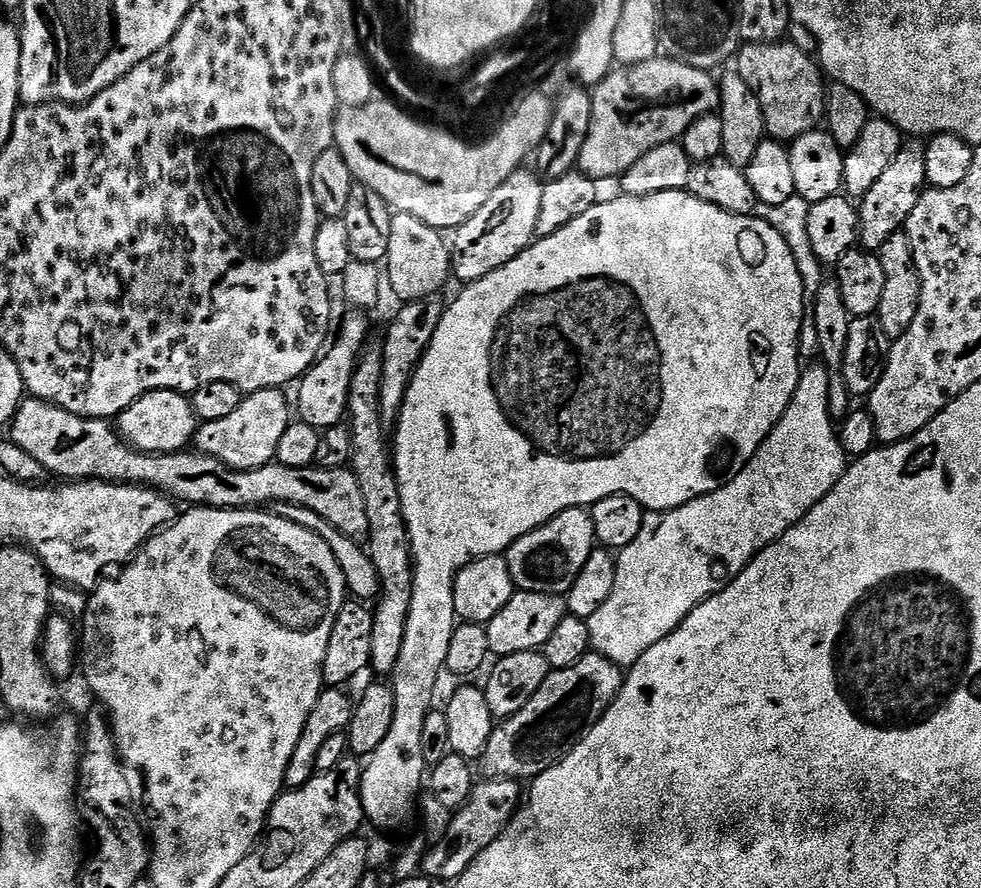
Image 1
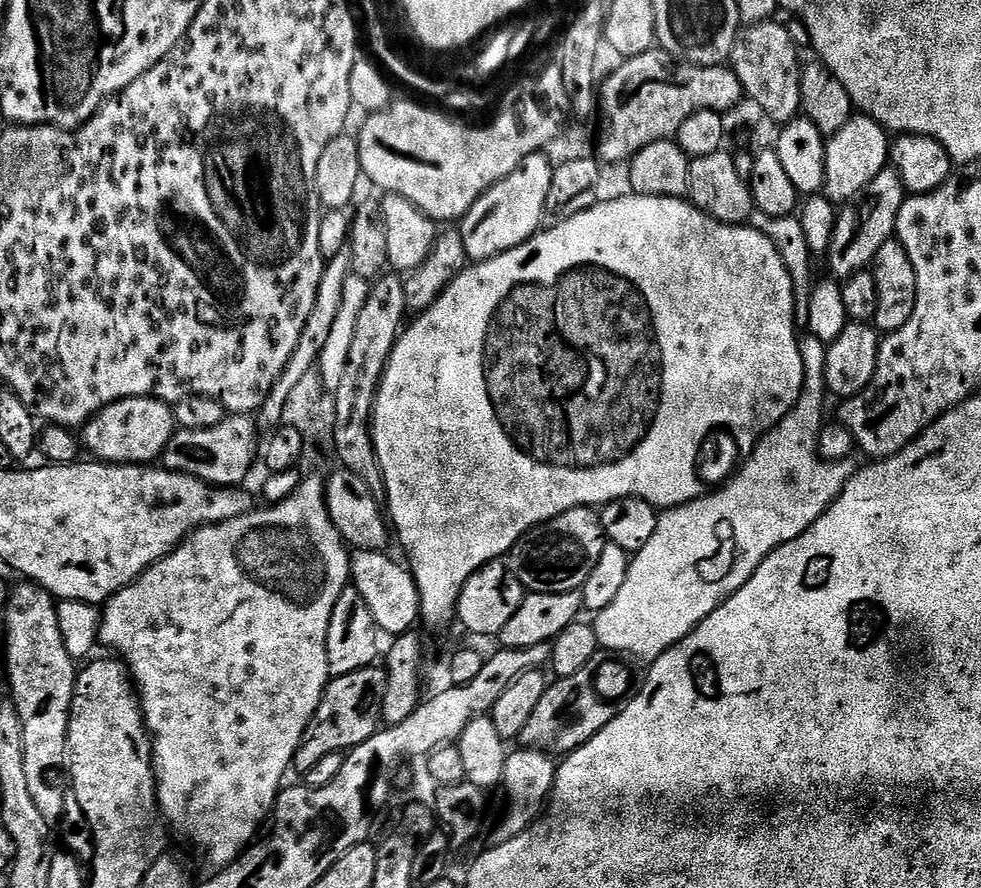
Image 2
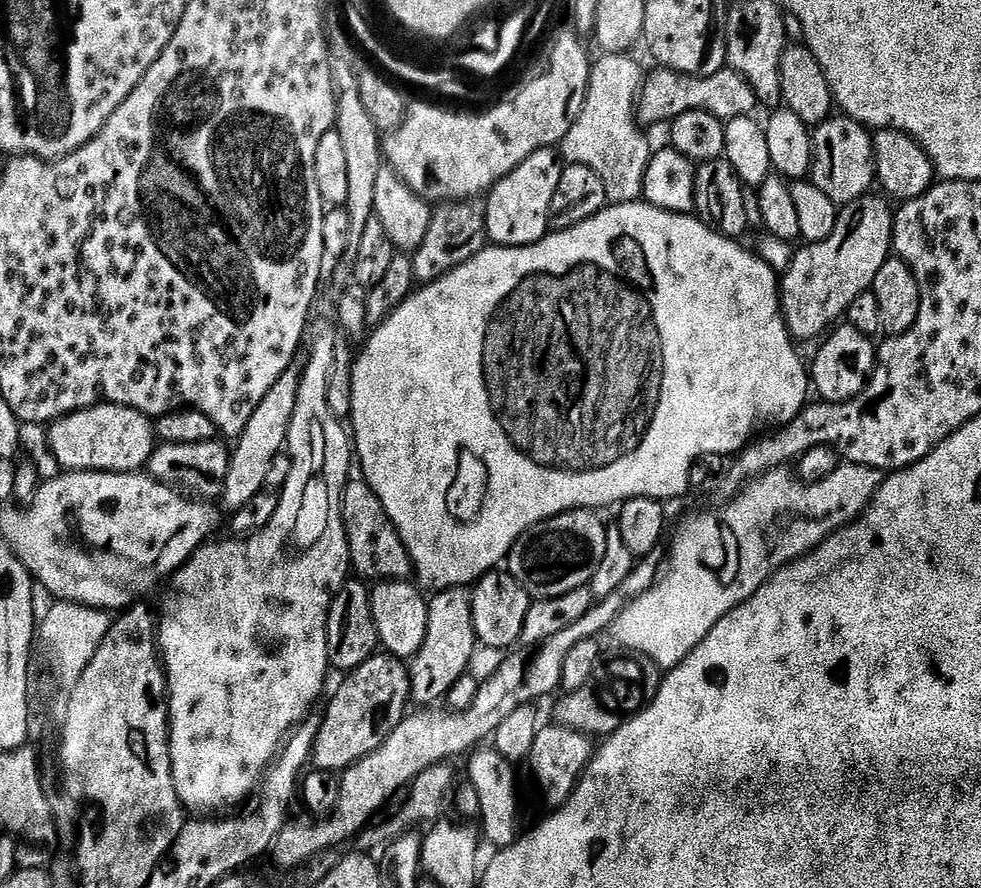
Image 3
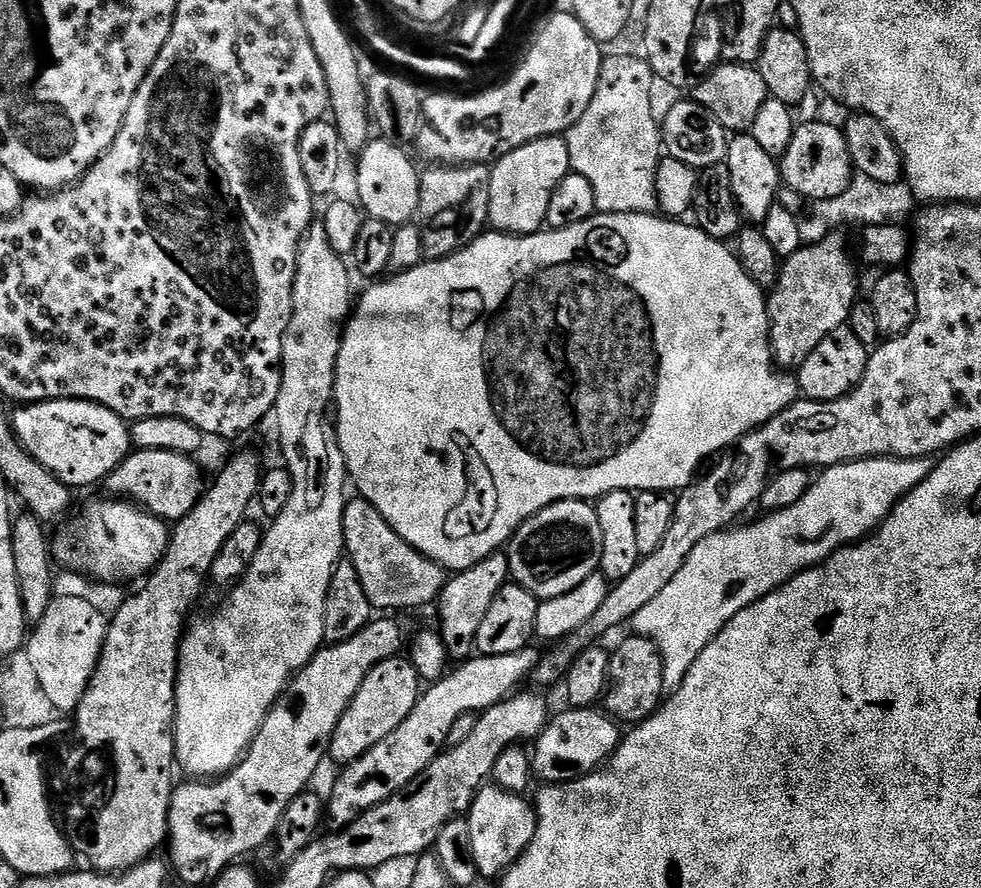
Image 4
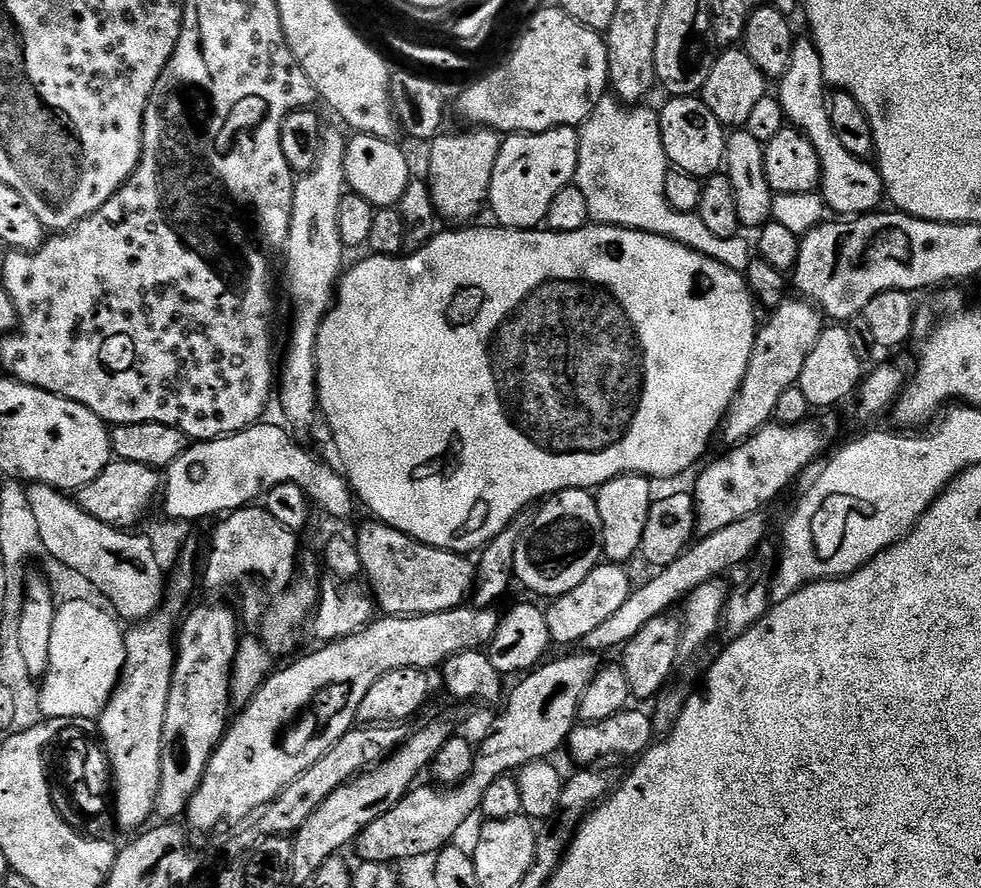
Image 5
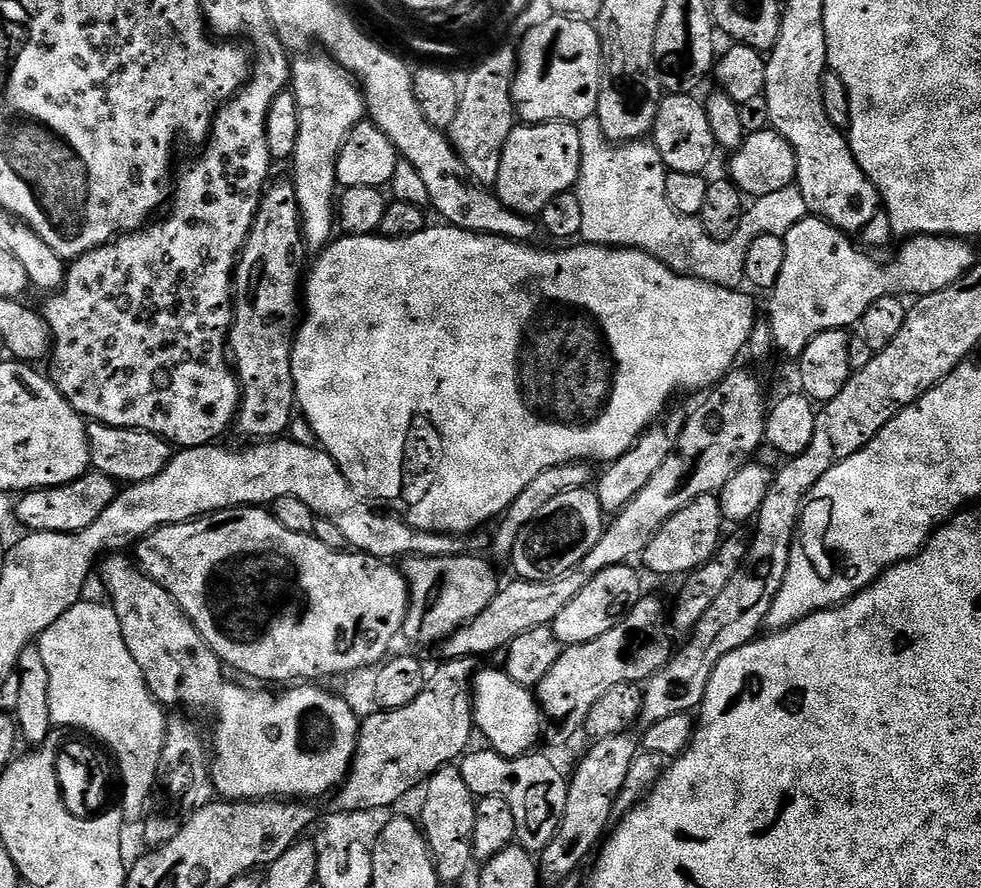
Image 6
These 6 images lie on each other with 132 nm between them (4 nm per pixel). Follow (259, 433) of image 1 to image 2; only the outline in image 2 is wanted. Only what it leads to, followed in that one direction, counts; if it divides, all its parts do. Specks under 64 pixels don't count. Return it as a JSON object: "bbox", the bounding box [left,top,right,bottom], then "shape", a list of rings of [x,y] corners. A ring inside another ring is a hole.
{"bbox":[162,415,258,488],"shape":[[[229,415],[210,430],[177,430],[170,438],[162,457],[169,472],[181,472],[218,488],[234,488],[245,483],[252,463],[258,460],[256,424],[252,416]]]}

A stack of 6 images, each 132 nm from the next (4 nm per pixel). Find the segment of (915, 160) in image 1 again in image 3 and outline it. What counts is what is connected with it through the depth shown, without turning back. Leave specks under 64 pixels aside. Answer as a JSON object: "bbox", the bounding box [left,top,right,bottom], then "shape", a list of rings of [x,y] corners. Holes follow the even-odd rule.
{"bbox":[779,194,894,341],"shape":[[[869,194],[853,204],[843,205],[839,209],[834,222],[834,234],[830,234],[830,238],[814,240],[805,243],[803,245],[805,248],[800,246],[795,249],[795,256],[779,281],[780,308],[784,311],[784,321],[793,341],[812,340],[820,335],[823,337],[847,313],[850,302],[854,302],[858,294],[871,289],[874,278],[878,278],[878,270],[882,270],[882,266],[894,252],[892,246],[894,212],[891,207],[888,209],[887,203],[889,204],[889,201],[883,195]]]}

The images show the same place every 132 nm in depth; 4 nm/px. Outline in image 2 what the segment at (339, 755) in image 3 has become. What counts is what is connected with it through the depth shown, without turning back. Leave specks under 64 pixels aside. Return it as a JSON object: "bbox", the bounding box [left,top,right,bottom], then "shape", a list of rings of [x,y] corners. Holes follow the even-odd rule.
{"bbox":[294,672,378,774],"shape":[[[351,672],[345,676],[337,676],[329,679],[328,689],[324,692],[322,702],[306,730],[304,740],[298,746],[294,761],[295,771],[306,774],[326,754],[331,752],[344,752],[366,742],[371,736],[375,736],[378,731],[378,708],[372,705],[372,696],[368,693],[368,687],[372,680],[368,674]]]}

